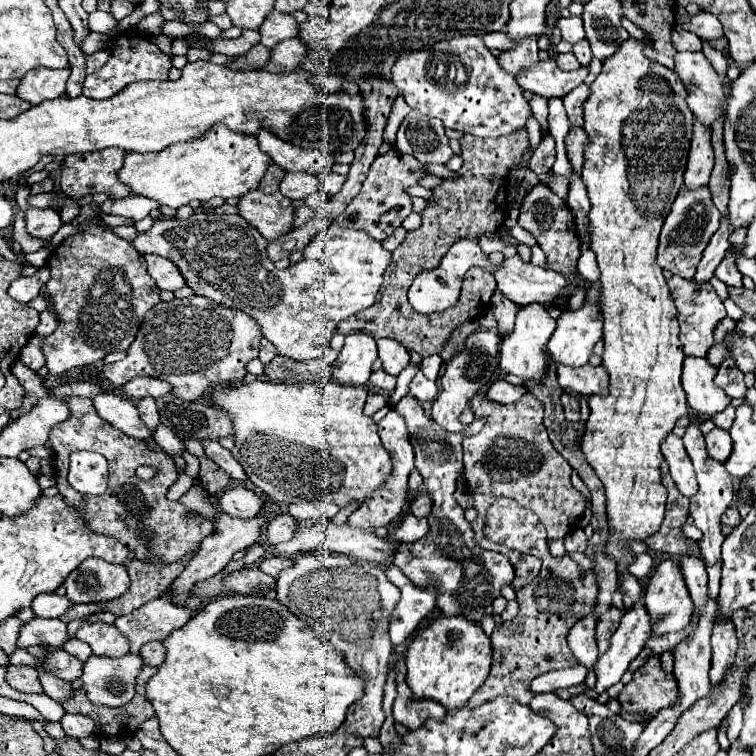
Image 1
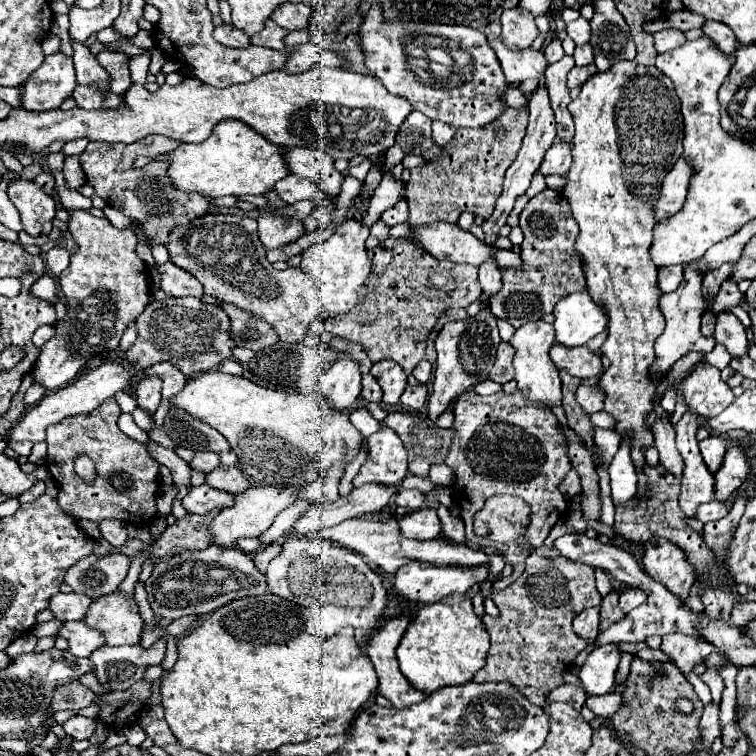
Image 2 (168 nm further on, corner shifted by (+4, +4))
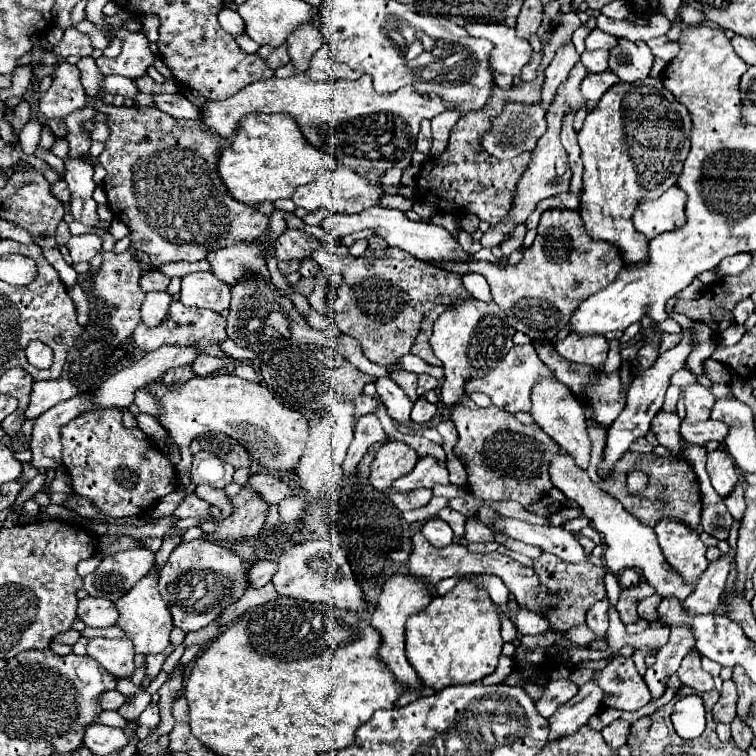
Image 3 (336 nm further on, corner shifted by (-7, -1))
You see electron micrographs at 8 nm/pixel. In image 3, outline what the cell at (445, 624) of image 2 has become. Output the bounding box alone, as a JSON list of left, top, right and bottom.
[407,582,503,690]

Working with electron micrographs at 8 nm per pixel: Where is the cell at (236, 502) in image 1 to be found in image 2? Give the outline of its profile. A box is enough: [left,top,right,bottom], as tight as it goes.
[182,485,234,515]

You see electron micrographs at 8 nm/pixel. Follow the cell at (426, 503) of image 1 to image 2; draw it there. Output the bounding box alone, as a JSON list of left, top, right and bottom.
[396,489,424,511]

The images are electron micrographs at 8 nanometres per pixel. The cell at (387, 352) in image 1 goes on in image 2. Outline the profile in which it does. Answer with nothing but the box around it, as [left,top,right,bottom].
[370,361,406,405]

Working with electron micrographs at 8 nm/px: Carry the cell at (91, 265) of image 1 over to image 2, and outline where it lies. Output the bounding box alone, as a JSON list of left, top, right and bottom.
[32,211,152,391]

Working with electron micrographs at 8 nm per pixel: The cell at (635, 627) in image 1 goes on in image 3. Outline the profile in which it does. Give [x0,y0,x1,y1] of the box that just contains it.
[549,680,603,740]

